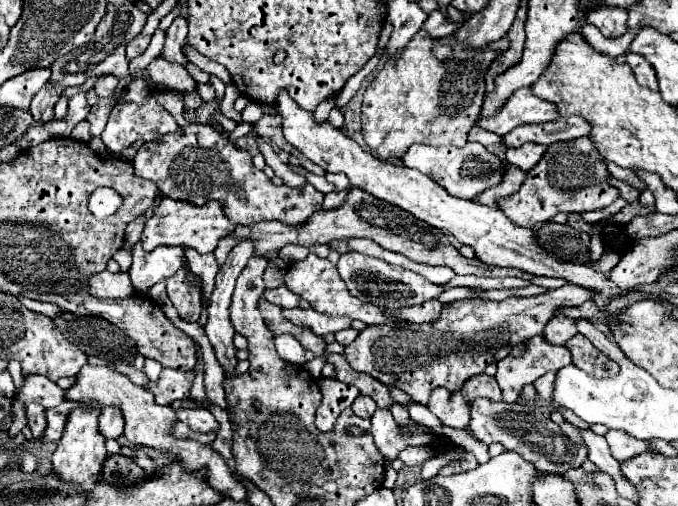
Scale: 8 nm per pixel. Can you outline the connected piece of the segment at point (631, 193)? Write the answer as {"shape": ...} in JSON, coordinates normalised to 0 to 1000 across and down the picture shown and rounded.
{"shape":[[[900,350],[897,358],[900,358],[906,370],[912,370],[912,374],[914,374],[914,385],[917,385],[926,401],[935,401],[935,397],[941,393],[941,385],[944,385],[944,377],[941,377],[941,374],[935,374],[935,370],[929,370],[929,366],[917,362],[917,358],[909,358],[906,350]]]}

